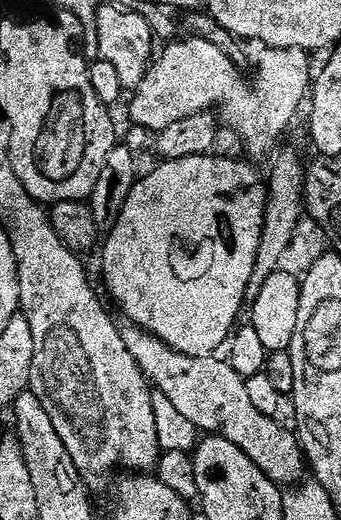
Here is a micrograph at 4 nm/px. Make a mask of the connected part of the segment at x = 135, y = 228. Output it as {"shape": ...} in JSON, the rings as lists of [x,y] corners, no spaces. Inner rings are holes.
{"shape":[[[185,157],[179,161],[163,160],[147,177],[139,176],[135,180],[132,191],[124,203],[124,211],[120,211],[118,222],[109,230],[106,250],[102,253],[102,277],[106,280],[106,289],[114,296],[114,301],[127,313],[129,320],[141,329],[148,329],[153,337],[159,337],[165,345],[172,347],[178,353],[193,357],[209,357],[219,352],[218,348],[227,344],[234,325],[234,309],[242,305],[242,288],[250,285],[246,278],[248,265],[254,260],[255,251],[250,242],[250,221],[246,219],[261,219],[266,216],[262,209],[262,193],[268,187],[267,182],[246,161],[233,161],[230,157]],[[226,217],[246,217],[244,221],[230,221]]]}

